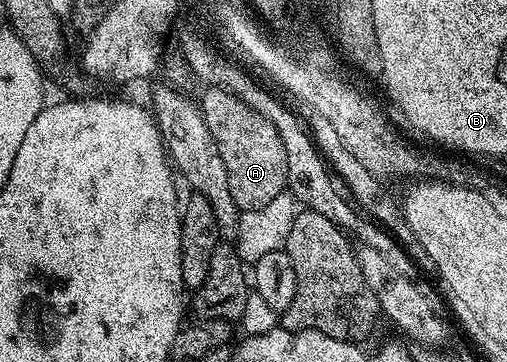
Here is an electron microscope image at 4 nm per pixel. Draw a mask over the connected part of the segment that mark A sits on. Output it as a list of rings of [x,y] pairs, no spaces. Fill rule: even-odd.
[[[211,87],[201,100],[203,118],[225,159],[229,171],[229,191],[233,191],[235,206],[241,211],[257,211],[271,200],[277,199],[288,188],[286,149],[274,124],[253,110],[230,88]]]

